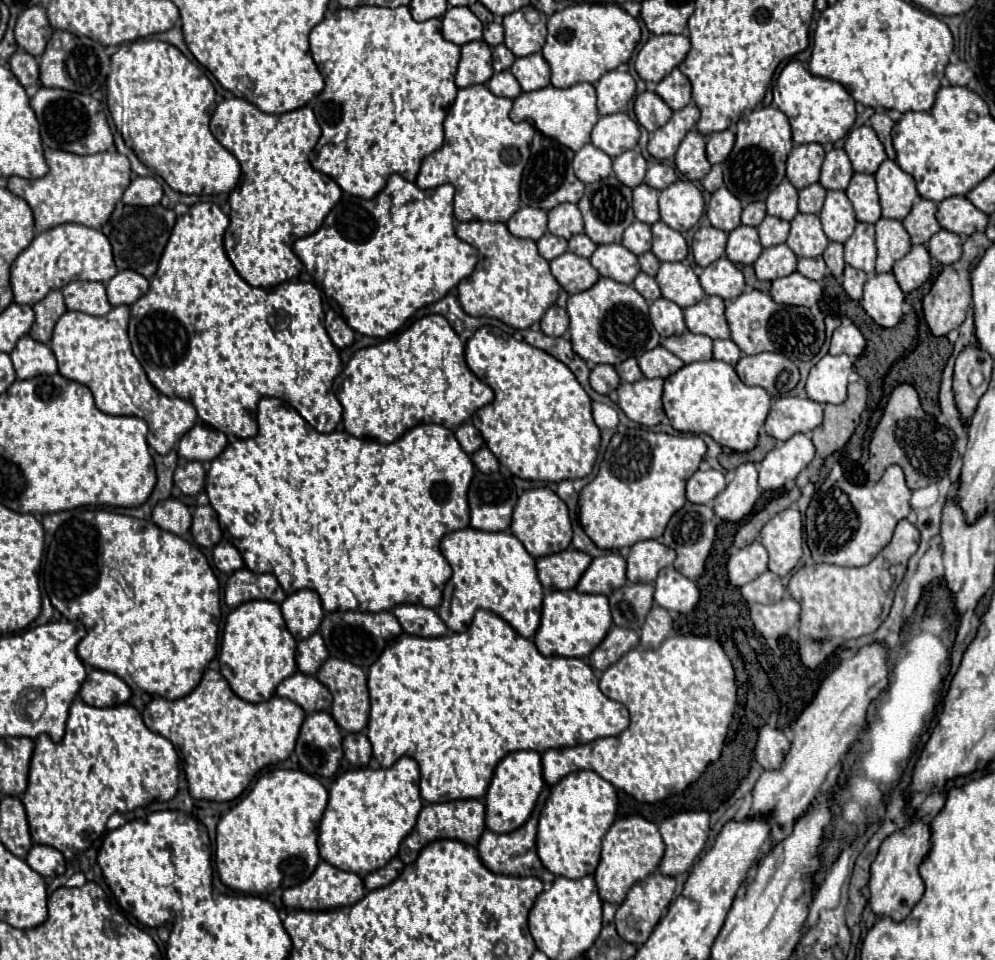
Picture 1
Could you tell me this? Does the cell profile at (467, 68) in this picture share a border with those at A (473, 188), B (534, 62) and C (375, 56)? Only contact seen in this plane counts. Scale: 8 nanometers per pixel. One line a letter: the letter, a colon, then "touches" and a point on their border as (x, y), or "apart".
A: touches (473, 85)
B: apart
C: touches (457, 68)

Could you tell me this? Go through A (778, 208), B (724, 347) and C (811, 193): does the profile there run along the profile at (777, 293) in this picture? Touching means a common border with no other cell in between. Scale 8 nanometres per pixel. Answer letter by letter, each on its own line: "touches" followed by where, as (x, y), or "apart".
A: apart
B: apart
C: apart

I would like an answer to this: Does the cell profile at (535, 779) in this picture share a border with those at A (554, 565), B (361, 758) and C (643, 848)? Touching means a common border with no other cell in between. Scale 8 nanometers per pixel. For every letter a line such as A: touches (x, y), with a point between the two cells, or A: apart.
A: apart
B: apart
C: apart

